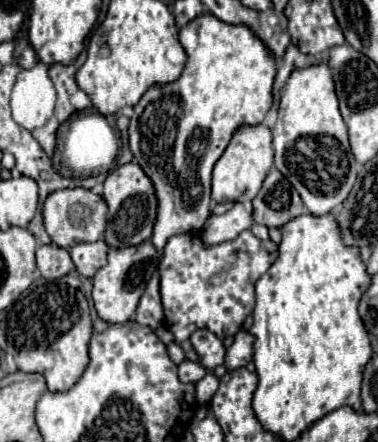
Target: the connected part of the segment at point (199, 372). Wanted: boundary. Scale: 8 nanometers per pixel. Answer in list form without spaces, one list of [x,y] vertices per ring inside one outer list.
[[[183,359],[179,365],[179,379],[183,383],[197,383],[199,379],[203,379],[207,375],[207,369],[195,361]]]

